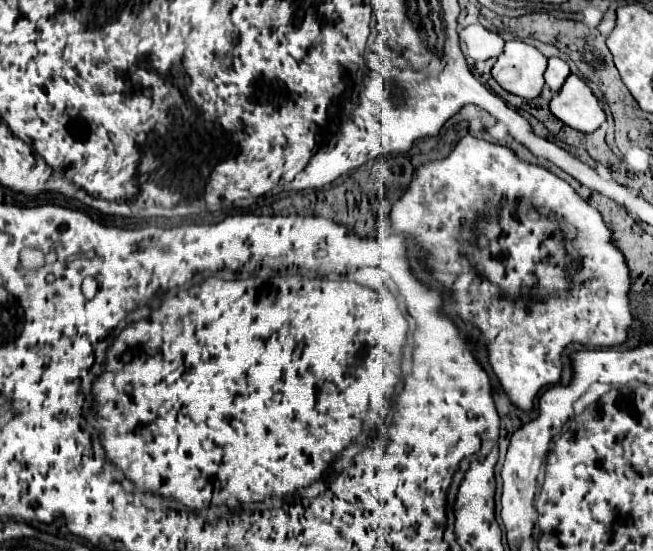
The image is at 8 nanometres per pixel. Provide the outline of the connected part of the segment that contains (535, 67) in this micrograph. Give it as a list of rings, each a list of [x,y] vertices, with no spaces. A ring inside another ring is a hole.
[[[510,40],[504,44],[502,54],[496,58],[496,64],[492,68],[492,78],[508,92],[522,96],[522,98],[536,98],[540,90],[544,88],[544,74],[546,70],[546,58],[530,44],[524,44],[520,40]]]

